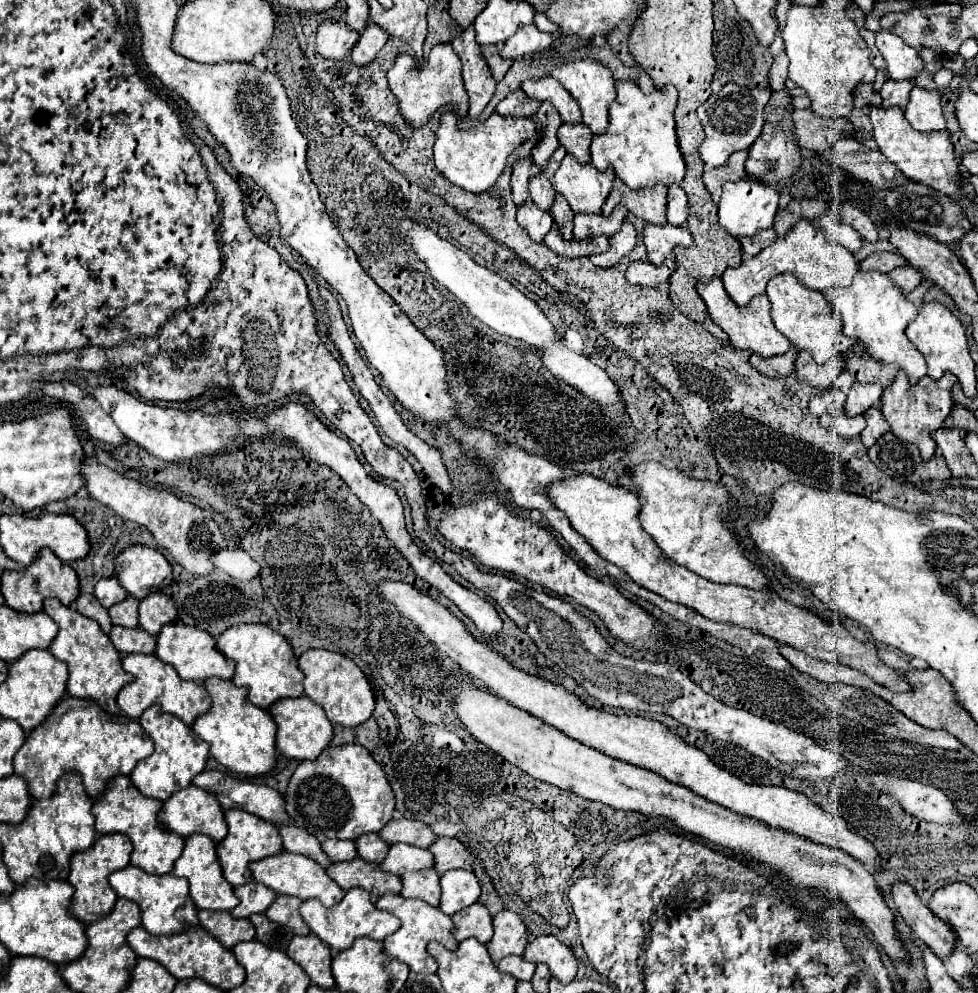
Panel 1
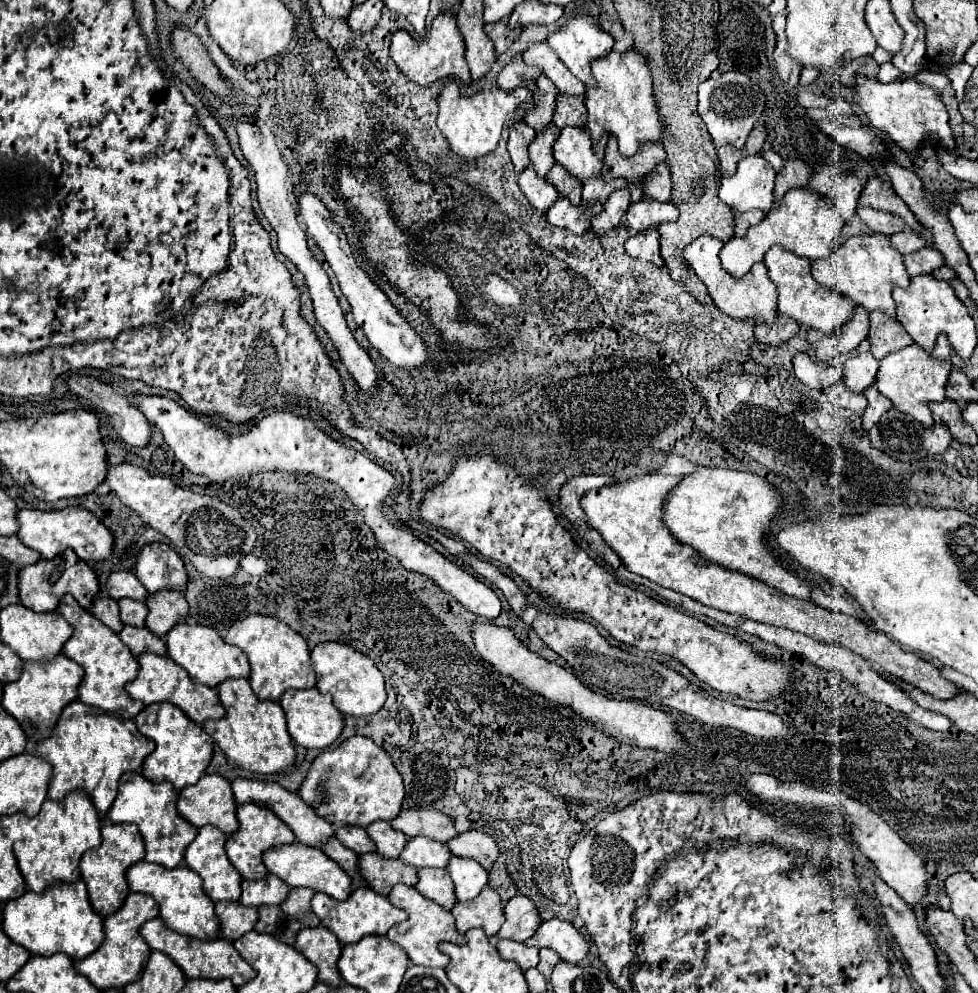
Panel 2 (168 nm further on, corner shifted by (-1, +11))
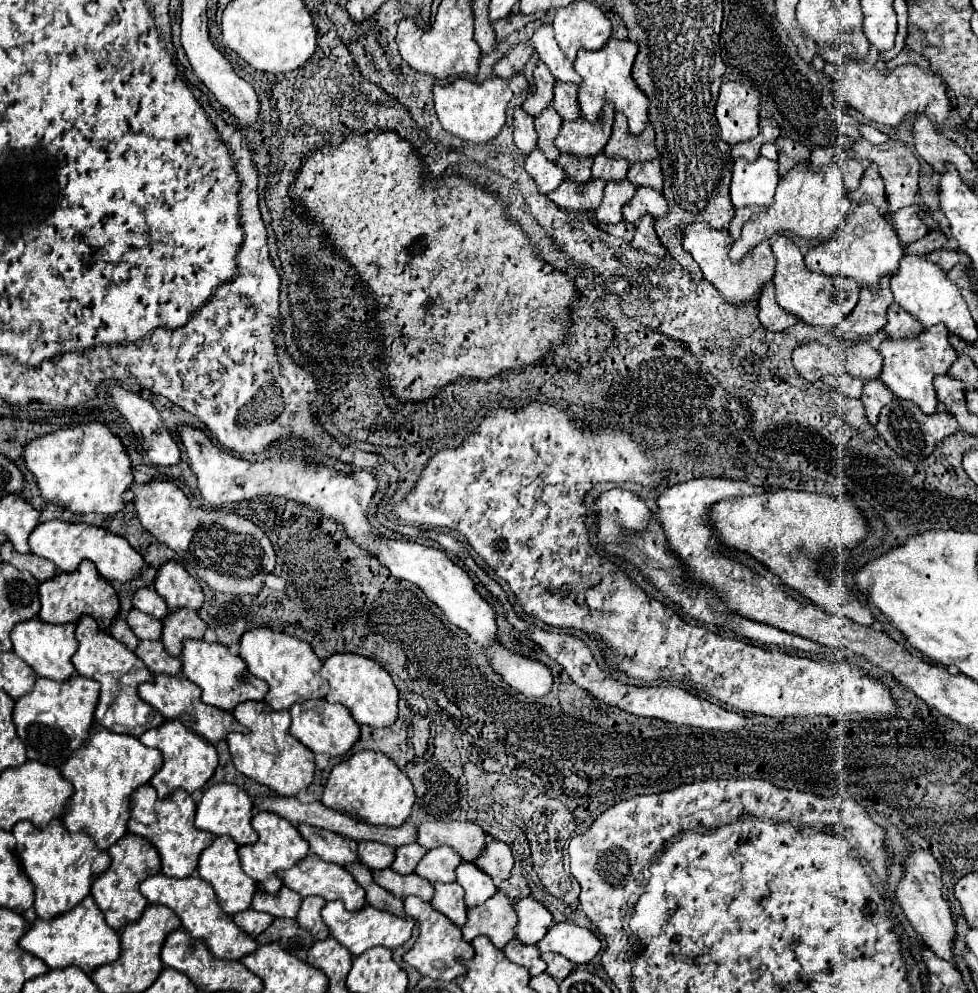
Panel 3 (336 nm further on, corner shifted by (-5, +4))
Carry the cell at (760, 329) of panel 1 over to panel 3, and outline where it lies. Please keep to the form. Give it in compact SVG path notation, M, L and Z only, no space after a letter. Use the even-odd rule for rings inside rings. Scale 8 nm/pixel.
M694 224L686 228L686 236L684 236L684 250L692 254L692 258L698 262L704 278L716 286L716 290L720 292L720 296L732 304L732 306L744 306L750 300L758 300L762 294L764 284L772 282L774 278L774 254L770 250L770 244L758 244L748 256L744 256L744 260L740 260L740 264L732 264L728 258L730 246L734 244L734 240L728 236L728 230L714 230L708 228L708 224Z

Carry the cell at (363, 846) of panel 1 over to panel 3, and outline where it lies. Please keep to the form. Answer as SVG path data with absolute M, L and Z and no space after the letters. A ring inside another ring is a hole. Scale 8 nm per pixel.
M404 844L396 848L396 860L392 864L392 870L400 872L400 874L410 874L414 872L416 864L420 862L420 858L426 854L426 850L420 844Z

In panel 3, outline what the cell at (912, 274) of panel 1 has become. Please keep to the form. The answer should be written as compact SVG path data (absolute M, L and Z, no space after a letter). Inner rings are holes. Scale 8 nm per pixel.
M944 248L944 250L936 250L936 252L926 254L926 258L928 258L928 260L932 260L934 264L938 264L944 272L948 272L950 268L954 268L954 266L960 262L960 252Z

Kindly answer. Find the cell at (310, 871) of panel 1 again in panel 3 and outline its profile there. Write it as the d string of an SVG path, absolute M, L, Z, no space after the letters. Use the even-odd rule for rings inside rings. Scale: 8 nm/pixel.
M308 854L306 858L296 862L290 870L284 870L276 876L284 882L284 886L296 890L300 896L322 896L324 900L342 900L346 910L360 910L366 904L364 888L360 884L356 884L356 880L346 872L344 866L324 862L314 854Z

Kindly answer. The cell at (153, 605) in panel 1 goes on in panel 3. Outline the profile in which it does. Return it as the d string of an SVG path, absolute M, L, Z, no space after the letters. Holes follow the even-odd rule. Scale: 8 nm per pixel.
M180 608L170 610L162 618L162 644L172 656L180 656L180 644L186 638L202 638L206 624L200 620L196 610Z

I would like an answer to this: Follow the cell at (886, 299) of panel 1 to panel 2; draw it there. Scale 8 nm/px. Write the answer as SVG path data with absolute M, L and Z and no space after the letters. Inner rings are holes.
M862 233L846 239L840 243L830 257L820 259L820 261L810 261L812 265L812 277L846 295L848 299L854 301L854 305L862 305L868 313L870 311L882 311L886 315L896 315L894 309L894 299L892 299L892 287L908 287L910 277L904 267L904 257L896 249L892 249L890 241L886 235L880 233Z

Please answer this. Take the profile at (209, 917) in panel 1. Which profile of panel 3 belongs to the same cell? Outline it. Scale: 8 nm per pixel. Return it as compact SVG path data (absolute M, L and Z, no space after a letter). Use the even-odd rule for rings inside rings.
M244 910L244 912L234 914L232 920L234 920L234 924L236 924L242 932L246 932L246 934L252 936L252 938L256 938L260 932L264 932L264 930L272 924L274 918L268 916L268 914L264 914L264 912Z

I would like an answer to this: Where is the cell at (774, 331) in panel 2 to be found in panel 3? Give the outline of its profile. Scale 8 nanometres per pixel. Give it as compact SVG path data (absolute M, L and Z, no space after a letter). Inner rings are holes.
M766 284L764 292L760 294L760 300L758 300L758 318L760 318L760 324L768 330L768 332L784 332L786 328L794 326L796 324L796 316L792 316L790 312L786 312L784 308L780 308L776 304L776 298L774 298L774 286L772 284Z

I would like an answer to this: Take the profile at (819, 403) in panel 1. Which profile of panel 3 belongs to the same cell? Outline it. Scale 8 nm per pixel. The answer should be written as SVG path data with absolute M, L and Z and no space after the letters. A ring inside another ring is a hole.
M808 342L798 346L792 354L792 362L796 372L808 382L816 382L824 374L844 372L844 366L840 360L836 360L836 354L818 342Z

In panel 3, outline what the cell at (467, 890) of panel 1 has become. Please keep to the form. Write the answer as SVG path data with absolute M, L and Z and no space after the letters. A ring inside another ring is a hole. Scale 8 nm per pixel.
M462 862L456 868L456 882L466 890L466 908L474 908L496 894L496 886L488 874L484 874L474 862Z

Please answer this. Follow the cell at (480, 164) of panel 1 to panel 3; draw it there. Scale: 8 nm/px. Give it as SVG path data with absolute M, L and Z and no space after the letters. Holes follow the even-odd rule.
M520 74L520 76L514 76L512 80L500 80L492 76L482 84L476 84L466 78L458 78L448 86L436 86L432 92L434 92L438 120L446 132L472 144L486 144L502 132L506 122L506 108L510 100L514 96L520 96L526 90L528 90L528 82Z

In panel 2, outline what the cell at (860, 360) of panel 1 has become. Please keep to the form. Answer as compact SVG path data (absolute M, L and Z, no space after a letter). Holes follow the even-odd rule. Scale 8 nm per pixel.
M870 313L868 339L872 343L870 351L876 359L882 359L888 353L900 351L914 343L904 327L898 321L892 321L892 317L884 317L884 313Z

